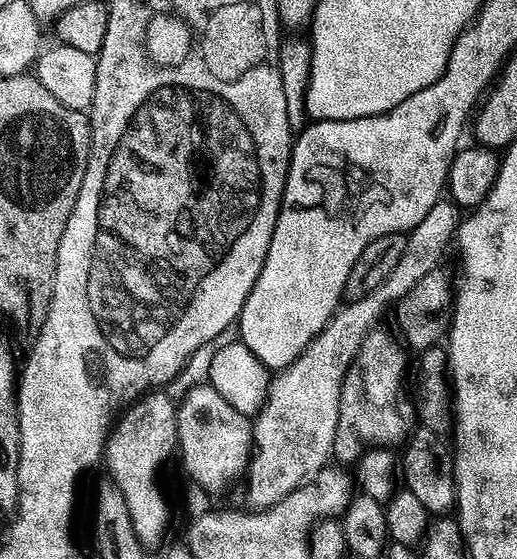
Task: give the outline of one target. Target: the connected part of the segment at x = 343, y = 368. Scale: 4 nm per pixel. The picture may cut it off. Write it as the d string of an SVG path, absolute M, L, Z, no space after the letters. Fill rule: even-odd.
M440 200L436 204L432 204L432 212L428 212L428 216L424 216L424 220L420 220L420 224L416 224L416 228L412 231L409 231L409 233L405 235L406 247L404 248L403 255L400 256L400 260L397 261L395 268L392 269L392 272L388 274L387 278L384 279L374 291L370 291L367 295L363 296L362 299L347 301L345 305L335 310L334 317L331 318L329 324L327 324L327 326L323 328L323 330L321 330L318 335L316 335L315 338L309 342L308 345L306 345L305 352L299 356L299 358L296 359L291 366L285 366L284 369L277 371L277 373L275 373L273 377L269 379L266 400L261 406L261 409L258 410L256 417L252 422L252 446L254 451L248 467L248 478L250 474L250 502L252 505L254 505L251 507L253 507L255 511L266 510L270 506L275 506L275 504L280 500L284 500L284 496L288 496L296 488L300 488L306 482L311 482L313 478L316 477L331 461L333 455L333 438L336 436L338 413L340 412L341 390L342 386L345 384L345 376L358 354L358 349L360 349L361 345L364 344L364 340L369 336L370 331L379 325L378 317L385 312L386 306L393 307L403 298L405 294L412 292L412 288L416 288L416 284L420 284L420 280L424 280L424 276L428 276L428 272L439 269L441 262L438 261L441 260L442 253L444 253L449 246L451 249L452 243L455 241L456 235L458 233L459 221L460 210L453 201Z

